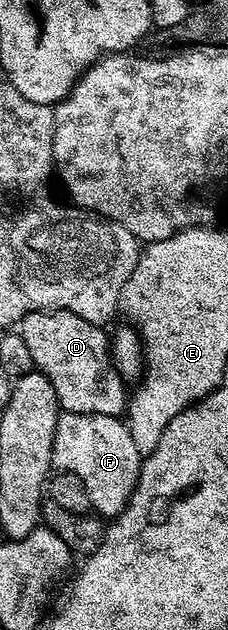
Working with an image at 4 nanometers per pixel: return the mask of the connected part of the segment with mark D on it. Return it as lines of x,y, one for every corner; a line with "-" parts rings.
40,309
19,323
19,334
26,344
36,372
51,379
57,402
66,413
121,417
127,409
126,382
113,366
110,334
100,325
87,323
71,311

